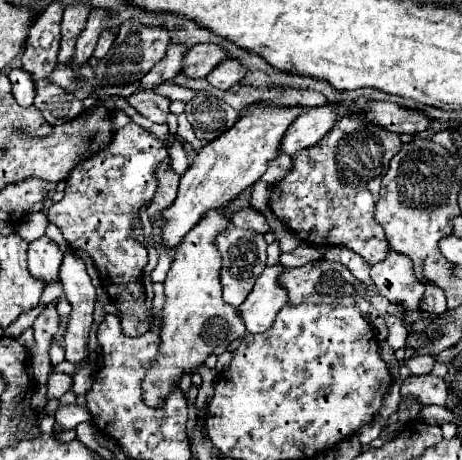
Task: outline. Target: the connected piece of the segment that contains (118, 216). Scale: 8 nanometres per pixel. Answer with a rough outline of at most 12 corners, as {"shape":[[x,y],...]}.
{"shape":[[135,122],[47,210],[95,260],[123,334],[149,330],[145,246],[131,222],[157,190],[163,142]]}

